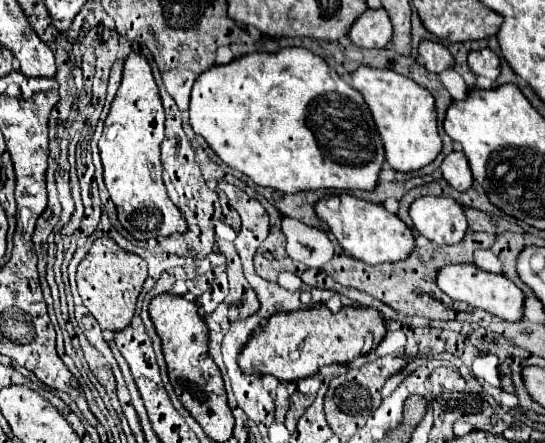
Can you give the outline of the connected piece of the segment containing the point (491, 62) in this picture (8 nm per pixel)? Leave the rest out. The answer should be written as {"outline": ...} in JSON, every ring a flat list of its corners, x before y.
{"outline":[[478,50,468,54,468,66,476,76,486,76,490,80,496,80,500,74,500,58,490,50]]}

